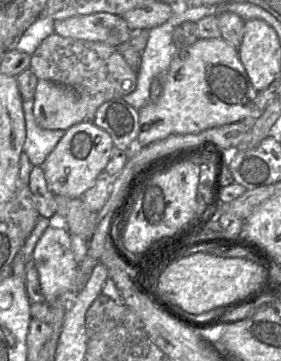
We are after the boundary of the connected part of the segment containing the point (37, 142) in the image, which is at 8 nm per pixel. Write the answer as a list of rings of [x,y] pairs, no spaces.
[[[33,99],[22,101],[26,124],[23,152],[27,154],[33,166],[41,166],[66,131],[41,128],[34,119],[33,106]]]

